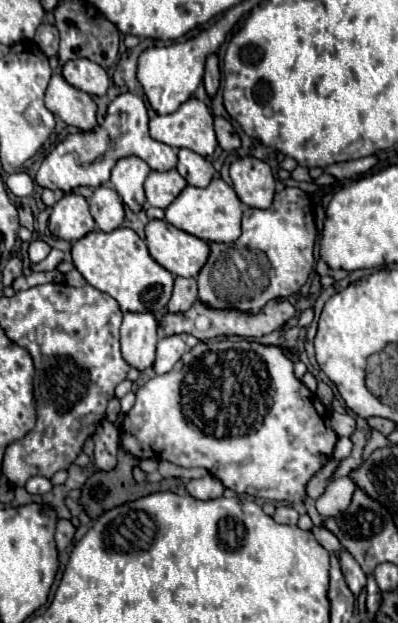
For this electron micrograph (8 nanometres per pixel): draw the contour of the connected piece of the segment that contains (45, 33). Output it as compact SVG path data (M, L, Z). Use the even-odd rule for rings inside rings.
M43 23L39 26L33 38L35 44L39 44L40 50L47 56L57 55L59 48L59 33L54 25Z

